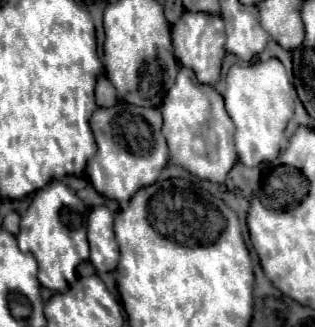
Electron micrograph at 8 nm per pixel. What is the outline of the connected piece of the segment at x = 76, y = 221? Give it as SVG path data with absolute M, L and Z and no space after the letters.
M52 181L46 188L42 188L42 190L38 190L33 194L31 204L28 206L26 214L21 216L20 232L18 232L16 238L18 238L18 246L20 246L20 250L22 250L22 252L32 252L34 258L38 260L38 280L40 280L42 286L46 286L46 288L50 288L50 290L56 290L56 292L66 292L70 286L76 284L76 266L85 260L88 260L90 253L89 244L86 242L86 214L88 214L88 208L84 206L84 202L82 202L82 206L80 206L80 198L74 194L74 190L68 188L68 186L62 182Z

